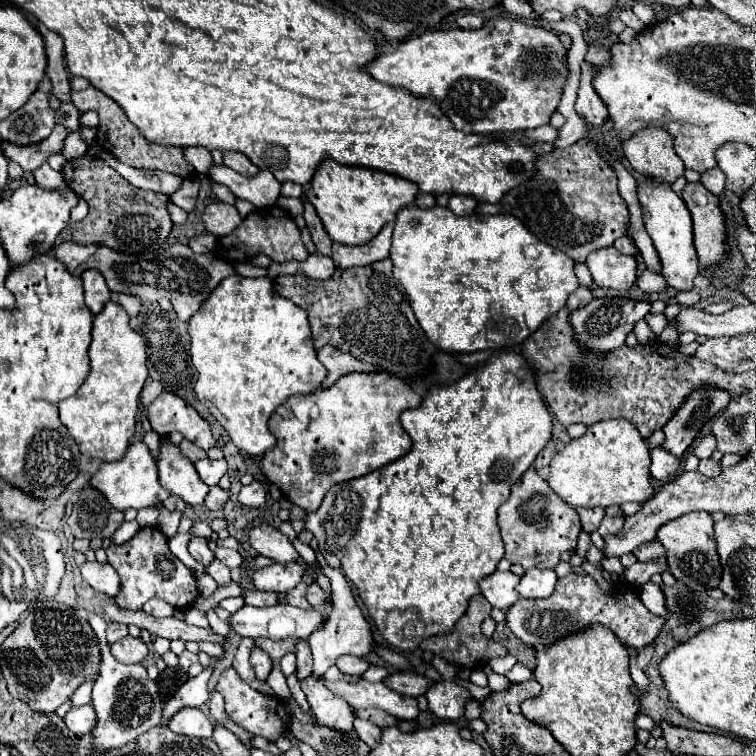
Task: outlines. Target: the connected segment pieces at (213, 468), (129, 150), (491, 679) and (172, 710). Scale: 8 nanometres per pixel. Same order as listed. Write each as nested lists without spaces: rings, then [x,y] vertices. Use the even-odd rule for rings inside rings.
[[[204,458],[204,460],[196,462],[194,466],[196,466],[196,472],[202,478],[202,482],[206,482],[208,486],[216,486],[218,480],[228,470],[226,468],[226,460],[210,460],[210,458]]]
[[[88,86],[82,92],[72,90],[72,104],[80,110],[80,112],[88,112],[94,110],[100,116],[100,126],[98,126],[98,134],[96,140],[100,146],[104,146],[104,150],[108,150],[112,156],[116,156],[120,162],[130,164],[134,168],[140,170],[162,170],[162,172],[170,172],[176,174],[180,178],[186,178],[192,174],[192,166],[184,160],[182,156],[182,148],[168,148],[168,146],[160,146],[152,140],[146,140],[140,130],[126,118],[124,110],[112,100],[108,98],[104,92],[96,90],[94,86]]]
[[[490,674],[488,676],[488,686],[492,692],[500,692],[500,690],[506,690],[510,686],[508,678],[506,676],[500,676],[500,674]]]
[[[202,670],[200,676],[196,678],[190,678],[164,706],[162,710],[162,720],[164,724],[168,722],[168,718],[172,718],[172,714],[176,714],[176,710],[182,710],[182,708],[190,708],[190,706],[204,706],[206,700],[210,698],[210,692],[208,692],[208,680],[212,676],[212,670]]]

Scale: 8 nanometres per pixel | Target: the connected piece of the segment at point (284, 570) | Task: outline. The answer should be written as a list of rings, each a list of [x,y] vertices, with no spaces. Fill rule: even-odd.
[[[270,564],[266,568],[260,568],[252,574],[252,580],[254,580],[254,586],[256,590],[262,590],[262,592],[276,592],[276,594],[284,594],[292,588],[296,588],[296,584],[300,582],[304,574],[304,566],[296,566],[296,564],[290,564],[290,566],[280,566],[280,564]]]

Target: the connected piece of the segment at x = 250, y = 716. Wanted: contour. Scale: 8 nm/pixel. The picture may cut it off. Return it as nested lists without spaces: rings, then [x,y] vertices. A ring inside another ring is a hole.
[[[234,668],[224,670],[224,674],[220,676],[216,690],[224,696],[226,700],[226,714],[240,726],[244,726],[246,730],[250,730],[256,736],[264,736],[270,742],[274,742],[286,728],[288,728],[288,712],[284,708],[282,698],[268,698],[260,692],[256,692],[254,688],[250,688],[238,674]]]

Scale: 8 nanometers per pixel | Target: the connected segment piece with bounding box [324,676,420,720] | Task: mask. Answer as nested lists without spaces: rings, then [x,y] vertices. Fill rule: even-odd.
[[[360,676],[358,682],[324,680],[324,684],[328,686],[328,690],[332,690],[334,696],[342,698],[354,710],[380,708],[400,720],[414,720],[420,712],[416,698],[402,696],[390,690],[384,682],[368,682]]]

